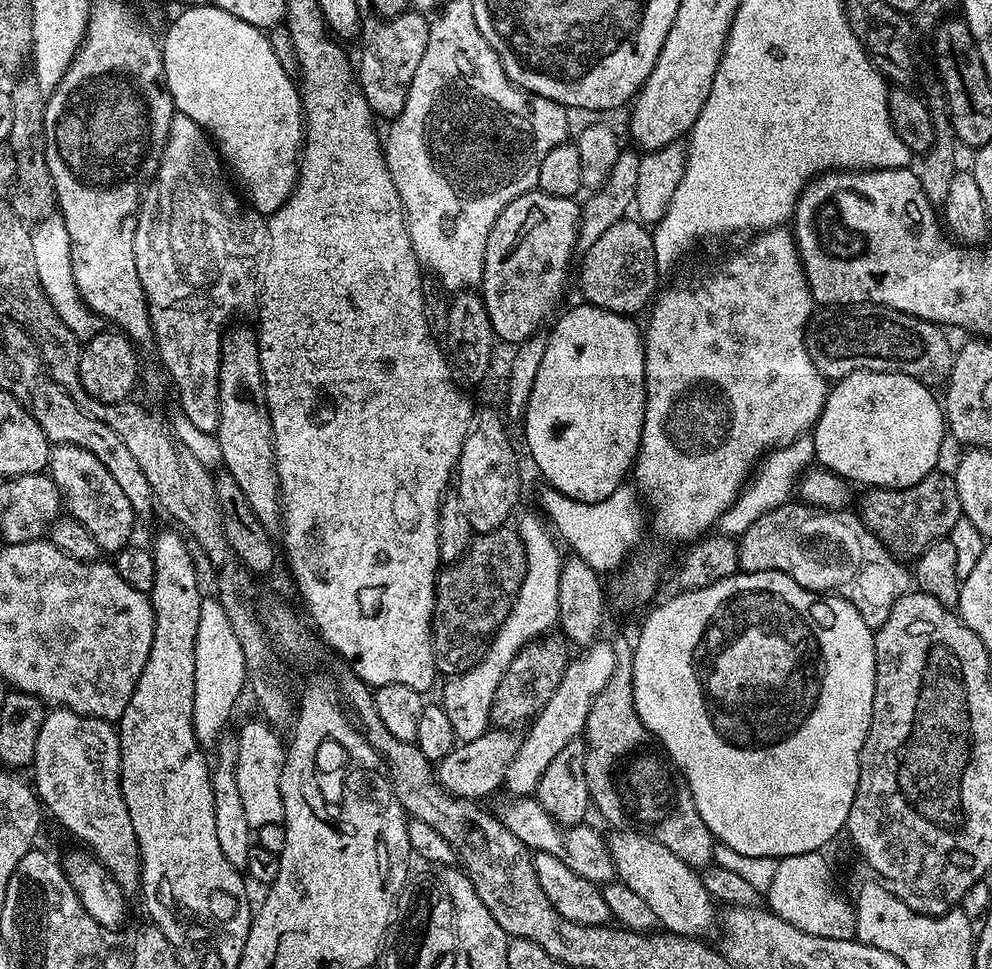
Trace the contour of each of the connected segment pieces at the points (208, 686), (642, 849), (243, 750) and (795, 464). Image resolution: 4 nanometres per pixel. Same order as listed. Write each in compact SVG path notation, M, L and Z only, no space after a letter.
M204 598L200 602L198 638L194 638L194 714L192 725L201 748L211 750L220 740L236 703L240 691L246 688L246 669L242 647L234 636L233 627L216 598Z
M616 830L613 832L616 833L612 837L609 835L606 843L618 880L628 886L630 890L634 890L650 906L650 910L655 916L655 923L661 929L677 932L680 936L699 937L700 931L711 922L712 907L714 907L712 897L708 895L706 888L700 881L700 872L686 862L682 862L682 858L678 858L678 854L666 850L666 846L662 846L658 841L652 840L639 830Z
M256 718L253 724L241 730L240 741L234 750L239 797L242 798L246 819L252 830L259 830L267 823L281 823L284 818L280 779L286 748L274 733L263 719Z
M810 434L800 436L786 447L777 448L769 453L763 465L755 473L753 480L745 487L735 503L723 513L720 519L721 531L725 535L741 536L768 512L780 508L791 501L799 478L805 473L802 465L813 463L816 457L816 447Z

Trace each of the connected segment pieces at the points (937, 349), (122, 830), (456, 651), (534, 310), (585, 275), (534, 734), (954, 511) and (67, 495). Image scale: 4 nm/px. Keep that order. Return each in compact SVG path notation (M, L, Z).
M862 304L859 306L828 306L823 310L817 311L812 319L808 322L806 335L804 338L804 345L808 347L810 358L814 362L814 366L820 373L824 375L825 380L835 382L848 376L852 372L901 372L907 376L912 376L916 380L920 380L926 385L937 386L936 384L943 385L947 381L948 375L952 373L952 362L954 359L954 344L944 337L945 329L939 324L933 324L931 320L923 320L917 316L911 316L905 312L899 312L893 308L883 308L881 304Z
M56 708L45 715L38 732L32 763L34 791L47 813L49 810L62 827L82 840L82 844L91 849L96 860L121 885L125 893L132 894L132 891L142 884L140 848L137 846L129 810L126 809L126 802L122 798L120 766L119 733L109 721L78 715L68 709Z
M505 526L492 532L479 533L473 539L467 553L455 564L449 564L436 578L436 605L432 611L432 653L436 659L437 673L451 673L456 670L473 668L480 662L491 639L504 625L518 590L526 578L526 550L515 527Z
M533 190L522 194L518 198L513 200L505 206L502 210L502 214L498 214L498 218L494 222L494 226L490 230L488 235L488 241L486 242L486 254L484 255L484 279L482 281L482 299L486 311L489 314L489 320L492 323L493 330L495 332L495 339L502 342L505 340L509 346L515 346L521 344L522 341L528 340L531 336L537 335L541 331L540 323L547 318L552 312L552 307L556 304L556 299L559 298L564 283L568 280L568 263L571 262L572 256L576 252L576 231L580 229L580 210L581 205L577 201L570 197L554 197L553 194L544 193L539 190Z
M625 218L614 222L614 226L610 226L610 230L606 230L598 242L594 242L594 246L582 253L581 260L584 261L580 264L580 292L587 303L620 312L626 317L649 307L657 291L658 265L652 232L639 219Z
M593 643L587 650L581 651L584 652L581 656L573 655L569 659L562 674L562 682L558 682L554 694L550 694L550 702L546 702L540 715L531 721L532 729L523 737L510 766L504 769L504 784L512 796L533 795L542 774L546 774L546 766L554 762L554 758L565 748L566 742L577 739L583 733L590 706L594 698L598 698L602 686L610 682L610 674L614 674L616 665L616 655L611 643L600 643Z
M943 470L932 472L909 488L869 487L865 492L858 509L860 519L888 553L901 562L915 561L930 545L945 539L962 516L958 486Z
M58 444L51 449L48 457L47 471L55 482L67 515L72 516L98 542L105 553L115 554L121 548L129 547L132 527L138 523L136 511L130 506L130 498L122 494L122 486L114 482L110 470L90 454L90 450L80 448L76 444Z

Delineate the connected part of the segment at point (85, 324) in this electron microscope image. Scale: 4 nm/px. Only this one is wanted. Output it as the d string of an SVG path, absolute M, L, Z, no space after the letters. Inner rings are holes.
M53 214L39 221L31 229L32 245L34 246L34 266L38 266L38 278L42 290L50 298L58 318L81 341L87 342L98 332L98 317L91 312L84 299L80 296L78 286L74 282L74 270L72 269L72 255L70 254L70 234L66 232L64 218L59 214Z

